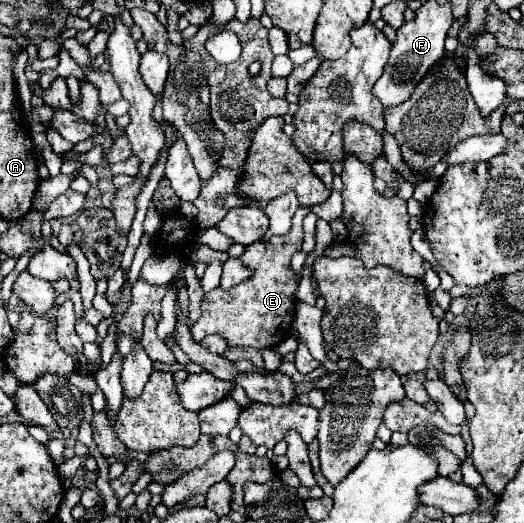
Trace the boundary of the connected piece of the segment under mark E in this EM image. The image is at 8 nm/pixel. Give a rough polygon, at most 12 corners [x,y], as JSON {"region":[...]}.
{"region":[[301,206],[287,236],[249,244],[253,270],[205,292],[195,342],[273,348],[291,332]]}

